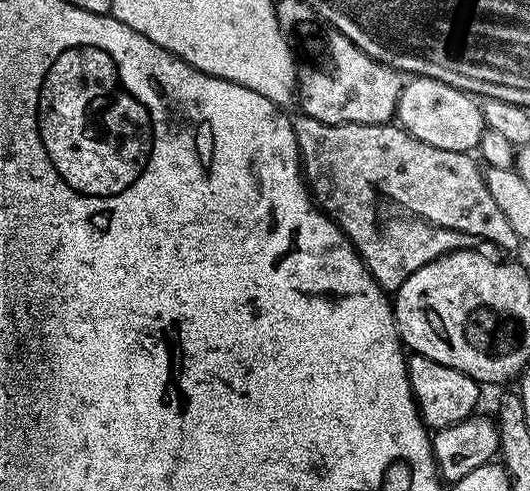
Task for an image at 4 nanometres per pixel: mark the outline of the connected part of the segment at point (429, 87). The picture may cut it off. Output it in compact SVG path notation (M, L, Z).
M412 76L403 86L395 117L399 128L421 139L421 143L429 143L429 147L441 147L441 151L471 153L478 150L485 128L480 106L480 102L470 93L454 89L435 78Z

